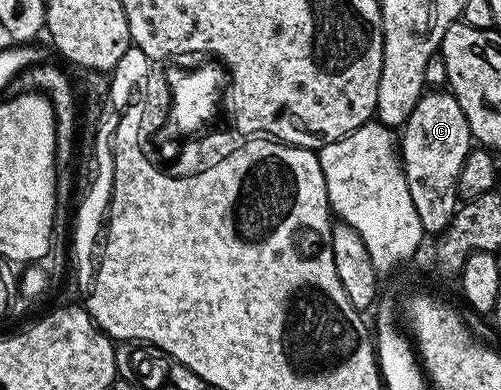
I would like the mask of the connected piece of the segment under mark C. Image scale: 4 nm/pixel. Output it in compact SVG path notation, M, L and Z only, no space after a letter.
M448 91L422 93L415 111L411 111L407 123L400 130L399 156L407 179L407 191L411 191L419 223L423 223L426 234L440 235L457 213L457 180L470 148L467 115L463 115L459 99Z

